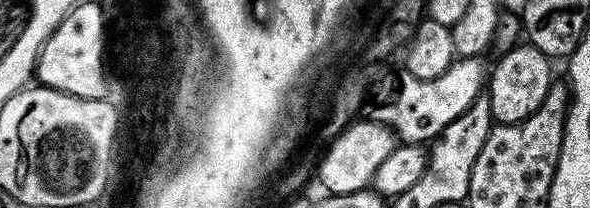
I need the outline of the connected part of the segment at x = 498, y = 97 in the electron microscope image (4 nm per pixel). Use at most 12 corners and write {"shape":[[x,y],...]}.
{"shape":[[516,44],[489,69],[501,125],[529,119],[553,83],[552,58]]}

